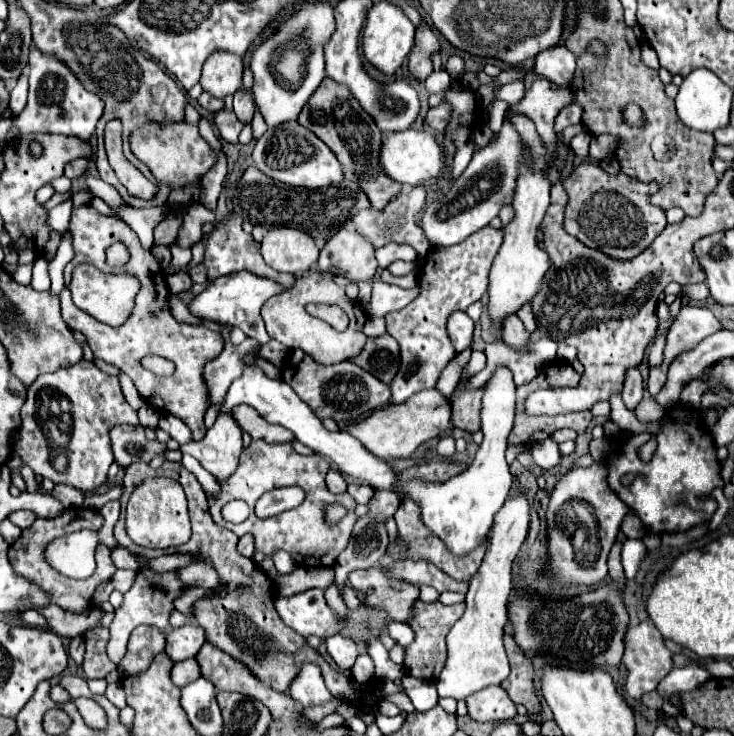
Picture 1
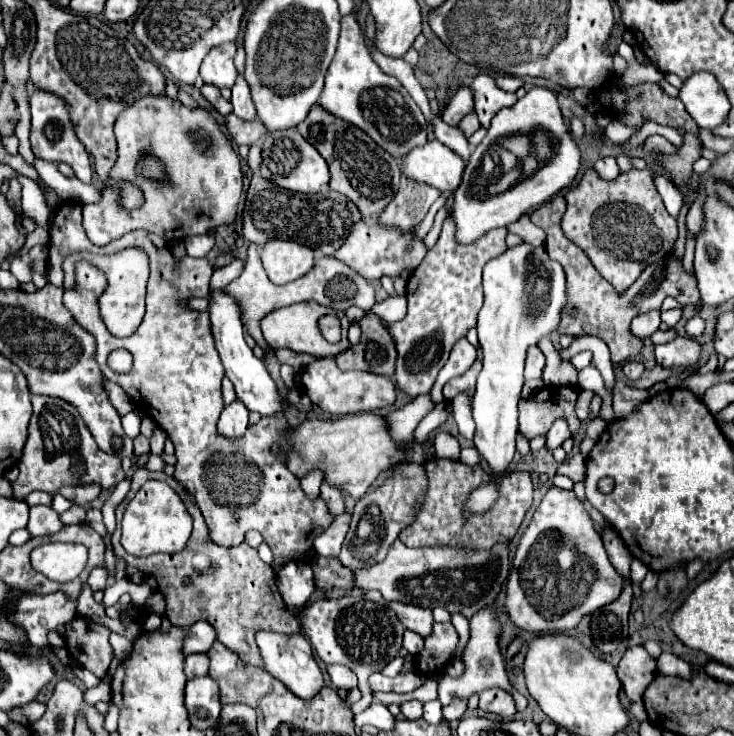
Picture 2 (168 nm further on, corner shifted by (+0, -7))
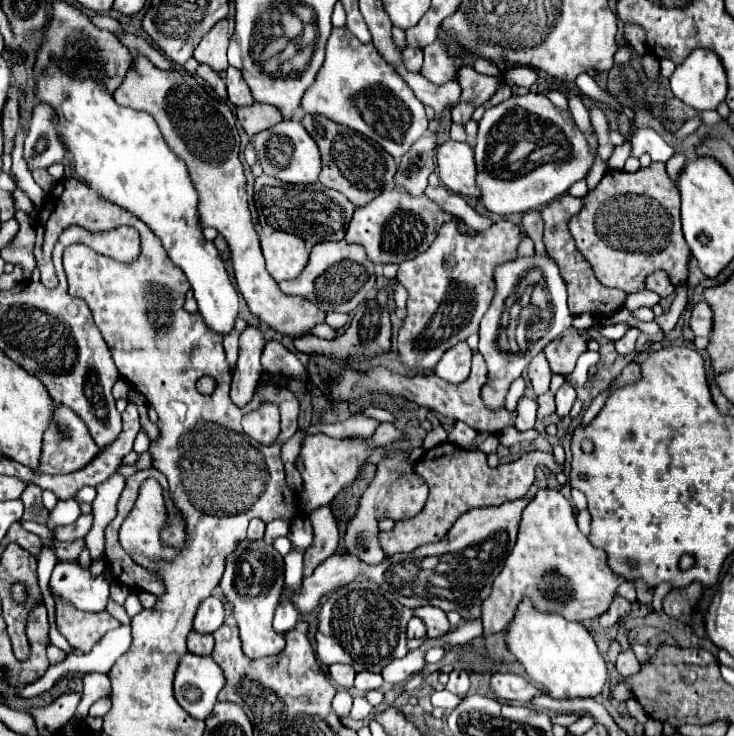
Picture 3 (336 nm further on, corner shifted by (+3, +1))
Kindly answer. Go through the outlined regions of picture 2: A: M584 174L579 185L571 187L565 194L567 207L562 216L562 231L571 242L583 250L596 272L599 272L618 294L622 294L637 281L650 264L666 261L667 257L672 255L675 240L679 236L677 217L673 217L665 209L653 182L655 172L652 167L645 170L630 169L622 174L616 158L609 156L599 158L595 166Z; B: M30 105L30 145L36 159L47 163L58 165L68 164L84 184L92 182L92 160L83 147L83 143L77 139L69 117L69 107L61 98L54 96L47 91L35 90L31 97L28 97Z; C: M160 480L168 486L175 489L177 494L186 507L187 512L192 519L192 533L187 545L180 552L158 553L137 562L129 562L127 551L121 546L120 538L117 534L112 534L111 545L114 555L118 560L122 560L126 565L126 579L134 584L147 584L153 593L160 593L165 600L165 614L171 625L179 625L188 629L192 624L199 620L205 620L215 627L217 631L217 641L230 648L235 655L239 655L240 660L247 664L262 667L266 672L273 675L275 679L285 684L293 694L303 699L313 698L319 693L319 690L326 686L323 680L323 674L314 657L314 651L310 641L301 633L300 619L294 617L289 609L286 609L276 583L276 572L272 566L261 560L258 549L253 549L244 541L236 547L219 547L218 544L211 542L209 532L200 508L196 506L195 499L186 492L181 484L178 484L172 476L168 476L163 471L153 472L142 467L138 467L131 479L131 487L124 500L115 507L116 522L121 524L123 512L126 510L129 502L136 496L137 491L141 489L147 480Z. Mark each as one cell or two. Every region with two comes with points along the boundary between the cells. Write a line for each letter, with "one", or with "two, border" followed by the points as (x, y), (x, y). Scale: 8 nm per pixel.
A: two, border (592, 168), (602, 179), (607, 181), (611, 181), (621, 174)
B: one
C: two, border (300, 633), (287, 634), (259, 629), (254, 634), (254, 640), (258, 647), (262, 666)

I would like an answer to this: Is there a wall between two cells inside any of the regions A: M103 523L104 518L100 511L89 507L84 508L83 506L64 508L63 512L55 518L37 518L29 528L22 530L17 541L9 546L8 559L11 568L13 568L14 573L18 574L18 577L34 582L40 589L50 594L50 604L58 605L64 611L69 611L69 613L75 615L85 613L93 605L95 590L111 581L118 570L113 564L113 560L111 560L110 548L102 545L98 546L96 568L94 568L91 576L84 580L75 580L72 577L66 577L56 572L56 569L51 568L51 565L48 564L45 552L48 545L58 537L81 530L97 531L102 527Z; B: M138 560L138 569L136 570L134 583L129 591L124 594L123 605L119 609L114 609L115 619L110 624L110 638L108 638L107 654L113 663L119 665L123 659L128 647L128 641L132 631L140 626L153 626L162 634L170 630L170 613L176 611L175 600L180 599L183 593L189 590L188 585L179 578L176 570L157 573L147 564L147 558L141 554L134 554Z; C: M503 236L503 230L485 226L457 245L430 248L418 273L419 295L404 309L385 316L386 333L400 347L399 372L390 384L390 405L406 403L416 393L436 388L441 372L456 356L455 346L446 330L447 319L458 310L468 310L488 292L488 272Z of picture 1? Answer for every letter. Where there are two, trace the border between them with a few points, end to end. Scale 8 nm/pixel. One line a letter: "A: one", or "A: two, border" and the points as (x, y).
A: one
B: one
C: one

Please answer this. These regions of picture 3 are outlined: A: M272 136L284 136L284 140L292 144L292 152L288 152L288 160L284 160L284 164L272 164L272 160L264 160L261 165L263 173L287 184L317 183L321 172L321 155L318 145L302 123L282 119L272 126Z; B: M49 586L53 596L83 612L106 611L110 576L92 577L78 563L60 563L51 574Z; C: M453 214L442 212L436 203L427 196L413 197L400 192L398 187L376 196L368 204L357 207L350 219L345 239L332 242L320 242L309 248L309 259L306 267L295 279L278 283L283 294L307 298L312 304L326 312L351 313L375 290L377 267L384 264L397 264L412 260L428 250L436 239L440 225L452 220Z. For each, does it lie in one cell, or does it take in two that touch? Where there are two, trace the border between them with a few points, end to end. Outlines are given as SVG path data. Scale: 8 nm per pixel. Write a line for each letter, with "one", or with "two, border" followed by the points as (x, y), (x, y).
A: one
B: one
C: two, border (344, 239), (350, 243), (356, 243), (364, 251), (367, 259), (377, 266)

